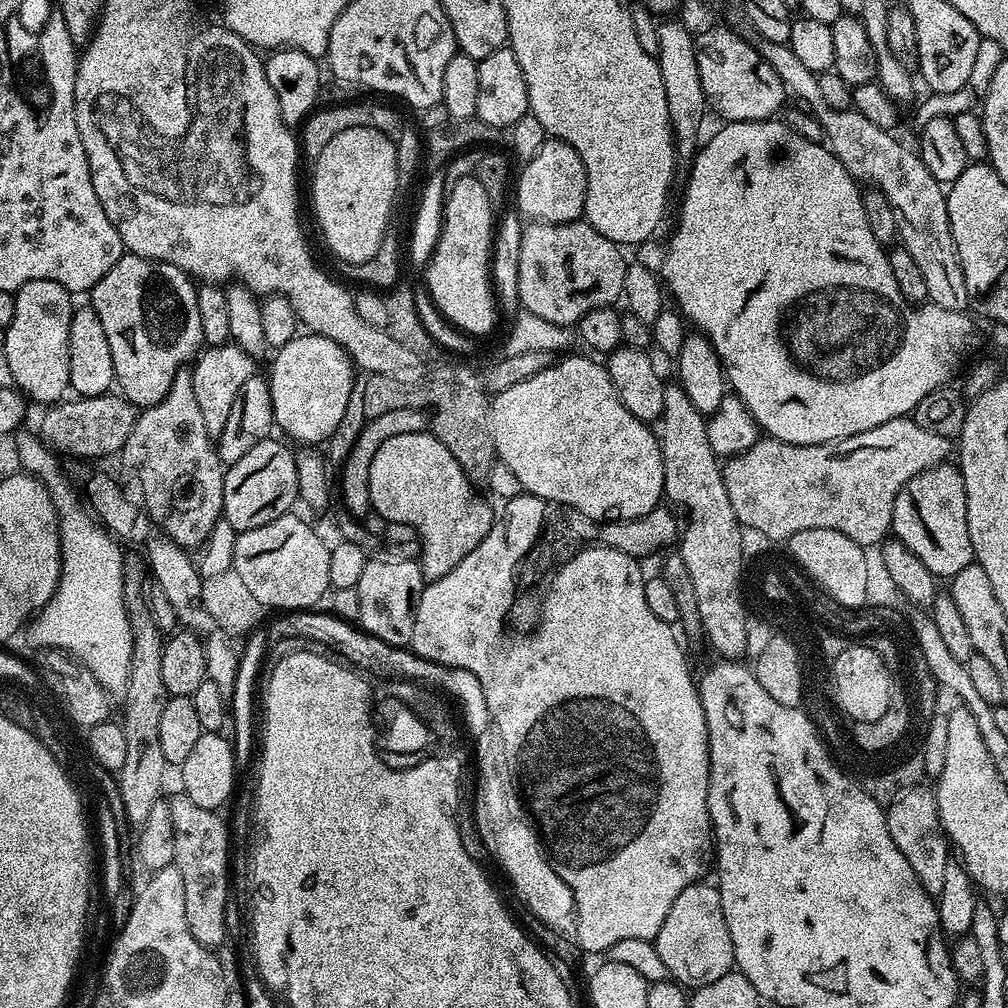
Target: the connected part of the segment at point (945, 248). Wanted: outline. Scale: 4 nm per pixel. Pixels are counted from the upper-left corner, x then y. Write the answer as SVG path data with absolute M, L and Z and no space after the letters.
M821 96L812 100L812 112L824 128L827 147L846 166L857 182L877 188L890 202L898 222L899 243L914 258L922 279L926 281L928 300L951 312L967 313L970 308L966 278L962 274L956 243L948 217L948 198L945 185L939 184L926 170L922 158L915 151L903 148L887 128L874 126L852 108L834 110L826 106Z

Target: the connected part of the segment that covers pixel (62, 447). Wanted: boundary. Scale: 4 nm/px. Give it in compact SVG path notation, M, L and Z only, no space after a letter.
M119 394L68 398L63 402L57 402L51 405L45 412L48 413L41 418L40 428L38 427L40 439L61 457L82 456L86 460L96 460L99 456L115 457L120 449L123 448L126 438L130 438L130 430L134 426L138 415L137 409L133 404Z

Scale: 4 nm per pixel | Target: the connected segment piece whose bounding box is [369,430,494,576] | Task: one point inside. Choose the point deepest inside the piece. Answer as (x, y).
(414, 479)

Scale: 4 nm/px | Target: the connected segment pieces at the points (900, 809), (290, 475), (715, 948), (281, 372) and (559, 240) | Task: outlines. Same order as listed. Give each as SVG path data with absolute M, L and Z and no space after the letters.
M923 786L908 788L887 805L886 815L894 846L902 850L902 858L910 862L910 870L914 870L918 882L928 891L928 895L939 897L944 885L946 866L950 863L950 841L944 835L944 827L940 824L935 791L931 787Z
M276 438L258 442L254 450L249 450L238 462L227 465L224 474L224 511L222 519L239 534L266 526L274 518L287 516L293 511L299 497L297 457L287 448L287 443L279 444Z
M697 882L686 886L686 890L682 890L682 894L674 898L674 906L670 906L670 914L666 914L666 922L662 922L662 930L658 930L654 941L658 958L662 958L669 977L688 990L695 990L707 986L709 982L715 982L716 979L722 978L722 974L733 971L736 963L736 947L732 945L730 930L726 926L719 887L715 883L704 883Z
M297 334L280 347L275 356L272 376L267 377L275 427L279 431L281 428L289 441L323 445L337 430L350 400L354 381L351 356L338 342L315 334Z
M583 219L572 220L569 224L542 224L532 222L523 229L521 234L521 257L518 260L518 294L520 295L520 308L530 314L538 314L538 318L546 318L546 322L554 322L565 326L579 325L580 319L586 314L590 314L590 310L598 310L599 308L611 308L617 302L616 299L620 295L625 295L626 281L630 276L630 268L626 263L624 265L624 256L621 245L610 242L610 238L606 238L602 234L598 234L598 230L594 230Z

